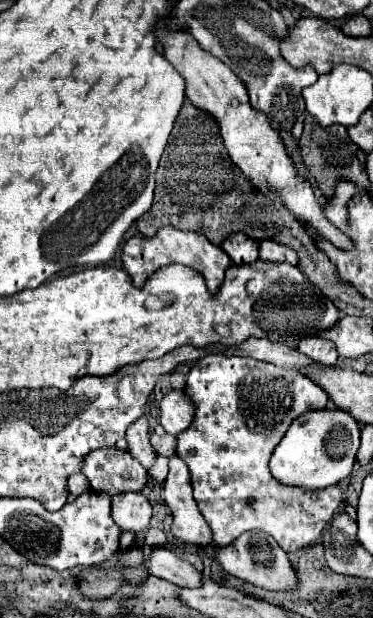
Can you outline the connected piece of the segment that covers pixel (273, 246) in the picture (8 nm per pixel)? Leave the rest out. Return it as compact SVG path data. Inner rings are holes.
M261 241L259 243L259 259L261 261L287 261L291 265L297 265L297 255L291 249L285 249L283 245L277 245L275 241Z

